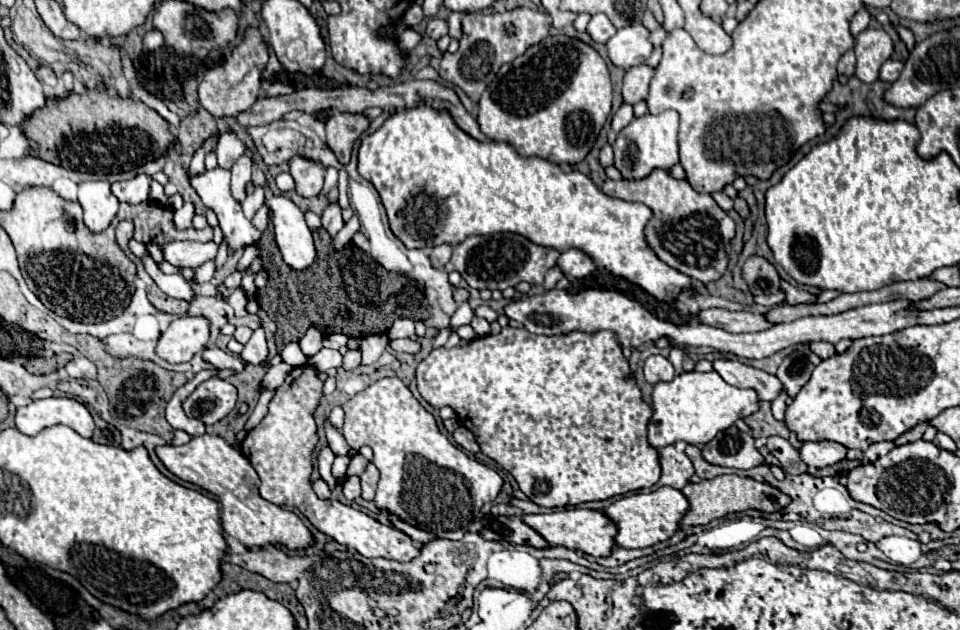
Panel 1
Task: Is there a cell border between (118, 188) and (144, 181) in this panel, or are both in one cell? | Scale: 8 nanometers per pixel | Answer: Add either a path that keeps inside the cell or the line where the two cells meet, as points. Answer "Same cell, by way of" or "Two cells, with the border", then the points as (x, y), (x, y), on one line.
Same cell, by way of (117, 189), (121, 195)

